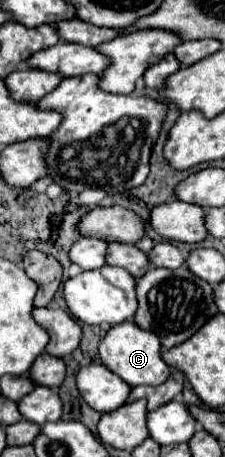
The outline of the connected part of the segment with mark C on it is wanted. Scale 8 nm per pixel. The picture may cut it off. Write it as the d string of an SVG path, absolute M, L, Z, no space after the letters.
M131 321L113 325L107 331L107 335L101 339L101 343L99 343L99 357L101 357L103 365L107 365L109 371L113 371L125 383L129 383L129 387L159 385L159 383L163 383L169 377L171 369L161 359L159 353L161 353L161 345L159 345L159 339L155 337L155 333L143 331Z

